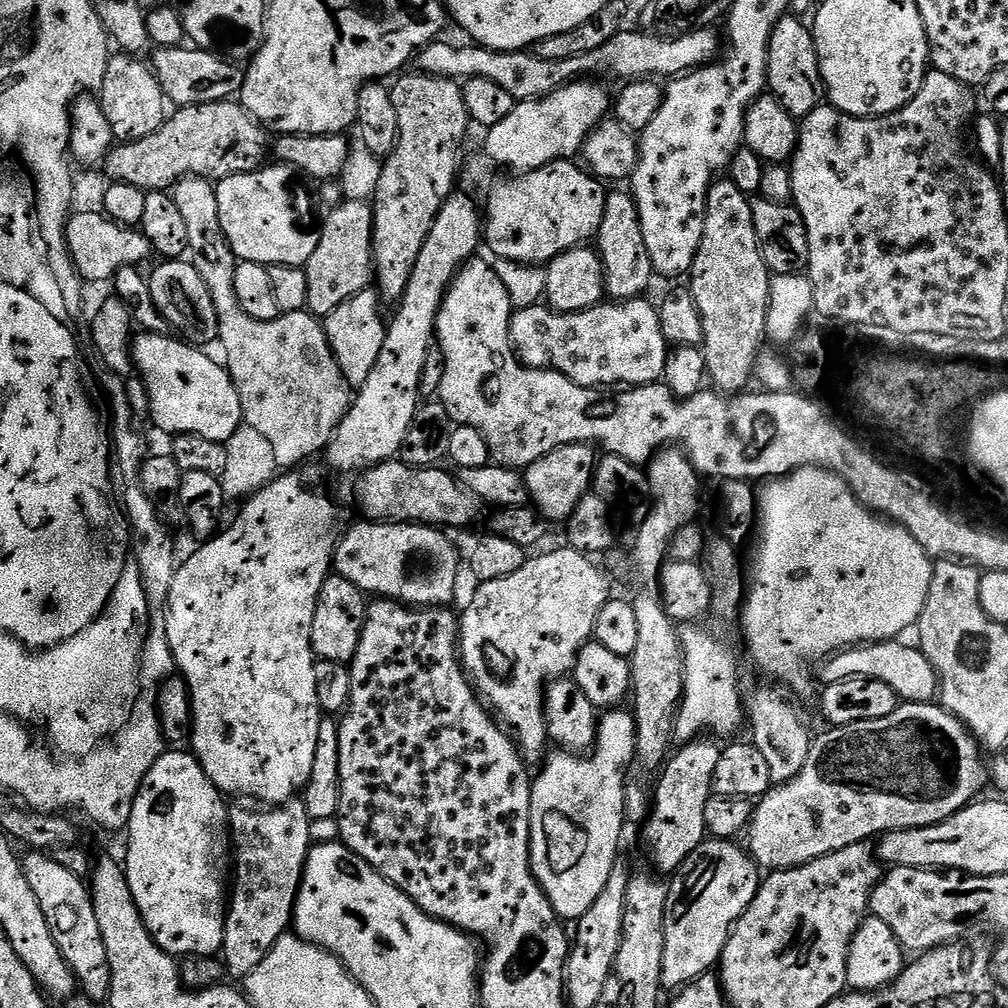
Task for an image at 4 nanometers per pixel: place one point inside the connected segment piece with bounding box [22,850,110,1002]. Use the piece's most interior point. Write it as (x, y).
(66, 899)

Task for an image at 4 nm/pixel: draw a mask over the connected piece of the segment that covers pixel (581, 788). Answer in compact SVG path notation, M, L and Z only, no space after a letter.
M608 710L599 717L596 725L596 742L592 745L587 754L573 754L563 750L556 750L543 761L540 773L535 773L532 780L532 801L530 810L532 811L532 825L530 826L530 842L528 843L528 862L532 865L532 876L539 882L541 890L546 894L546 898L552 903L552 909L556 911L557 916L564 922L575 922L594 906L594 898L602 894L602 886L606 886L606 878L610 878L610 870L614 862L618 859L616 852L620 848L620 835L624 832L626 825L626 779L624 780L624 771L631 765L636 758L636 723L628 710Z

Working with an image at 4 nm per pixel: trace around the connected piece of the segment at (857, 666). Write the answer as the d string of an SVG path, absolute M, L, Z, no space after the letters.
M899 639L879 640L876 644L862 644L859 646L849 646L843 652L833 652L819 665L818 680L821 685L833 684L834 682L842 682L851 676L861 676L862 678L870 678L871 680L881 680L886 682L886 686L890 686L890 690L894 690L894 694L899 696L901 701L909 704L926 704L935 701L938 696L938 677L934 666L930 666L930 662L926 658L926 654L921 652L919 647L912 646L907 648L906 645L900 644Z

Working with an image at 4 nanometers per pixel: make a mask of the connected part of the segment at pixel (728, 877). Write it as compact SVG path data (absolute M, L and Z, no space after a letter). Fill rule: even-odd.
M705 839L704 843L696 847L694 854L690 854L690 858L686 858L686 862L682 862L682 866L671 873L666 898L662 974L660 975L661 985L665 989L679 990L685 984L707 977L704 975L711 968L713 971L719 965L720 956L724 952L728 935L732 933L732 927L750 906L750 902L754 902L760 889L762 872L751 855L741 845L740 848L732 840Z

